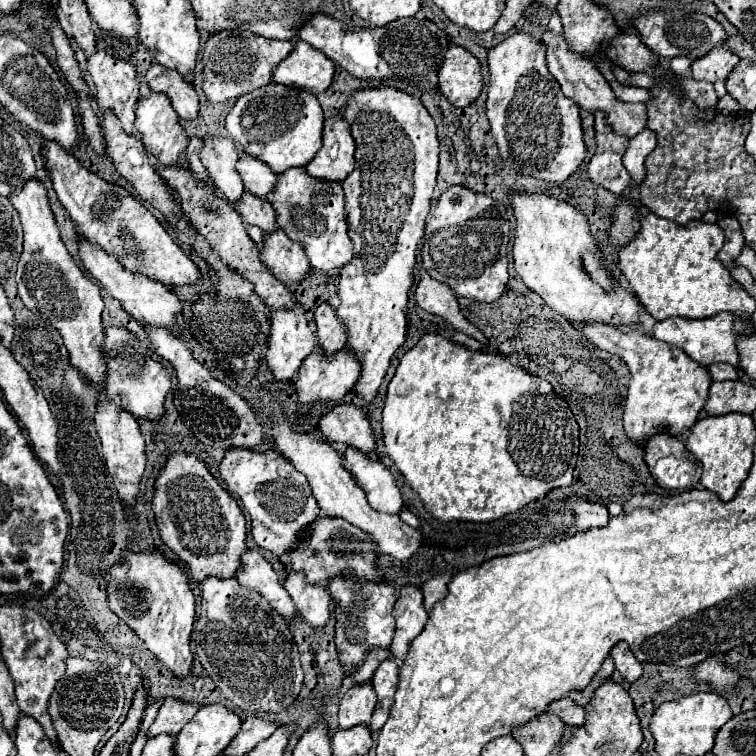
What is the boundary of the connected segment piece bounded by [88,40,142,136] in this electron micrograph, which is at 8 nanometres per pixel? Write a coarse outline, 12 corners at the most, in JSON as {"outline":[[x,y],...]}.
{"outline":[[106,48],[88,58],[100,110],[134,134],[142,98],[132,64]]}

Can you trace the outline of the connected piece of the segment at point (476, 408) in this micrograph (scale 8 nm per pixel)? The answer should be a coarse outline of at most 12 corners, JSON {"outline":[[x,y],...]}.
{"outline":[[430,332],[384,444],[440,522],[572,484],[566,400]]}

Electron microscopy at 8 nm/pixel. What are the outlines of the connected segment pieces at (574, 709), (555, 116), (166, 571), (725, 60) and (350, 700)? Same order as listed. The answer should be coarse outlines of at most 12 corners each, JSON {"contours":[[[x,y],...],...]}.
{"contours":[[[568,698],[550,704],[566,726],[584,724],[584,708]],[[544,46],[488,52],[486,114],[520,174],[568,180],[586,158],[578,106]],[[160,550],[106,574],[112,612],[176,676],[192,668],[194,594]],[[720,44],[692,62],[692,78],[726,80],[740,58]],[[370,684],[340,698],[338,730],[368,724],[376,696]]]}

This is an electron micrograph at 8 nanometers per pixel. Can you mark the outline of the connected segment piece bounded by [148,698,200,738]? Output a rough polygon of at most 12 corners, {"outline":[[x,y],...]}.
{"outline":[[166,698],[148,738],[178,736],[200,704]]}

